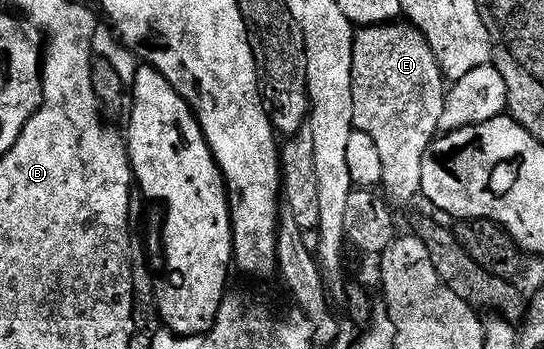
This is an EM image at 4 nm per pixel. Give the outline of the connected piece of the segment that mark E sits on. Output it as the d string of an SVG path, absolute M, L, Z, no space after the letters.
M396 20L384 22L381 26L356 29L353 44L353 120L356 130L373 136L373 142L381 152L381 186L392 199L411 202L420 197L421 164L427 149L440 133L438 125L447 91L437 56L417 27Z

